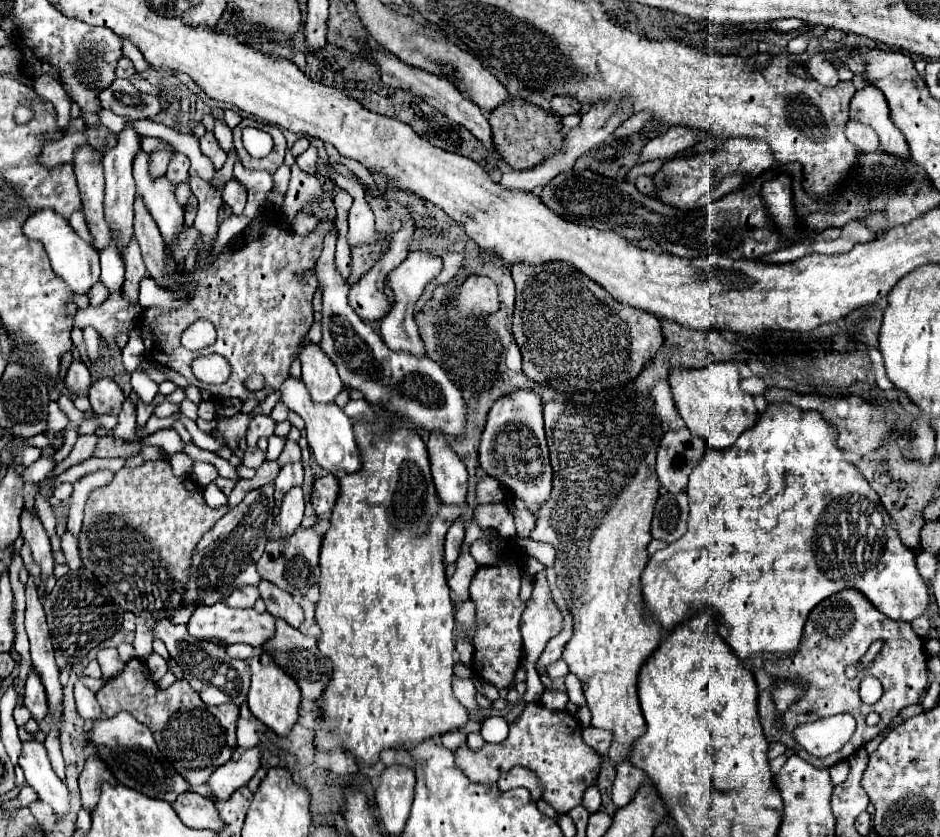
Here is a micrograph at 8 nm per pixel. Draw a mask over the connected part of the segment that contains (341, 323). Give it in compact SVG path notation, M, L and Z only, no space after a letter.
M332 231L324 241L316 275L320 287L324 287L324 337L320 347L336 363L340 379L344 385L362 391L368 403L380 401L388 407L388 411L396 413L406 423L414 423L416 427L424 427L428 431L432 431L434 425L434 429L460 439L466 433L466 403L460 389L432 359L418 359L410 353L394 353L392 349L386 349L384 341L372 331L372 327L354 313L354 309L348 305L348 283L340 277L334 265L334 245L336 231Z

